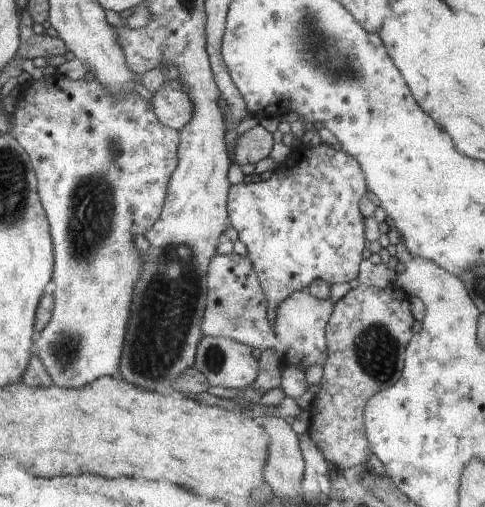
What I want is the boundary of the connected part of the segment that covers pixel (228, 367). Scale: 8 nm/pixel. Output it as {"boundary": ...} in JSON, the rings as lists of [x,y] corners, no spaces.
{"boundary":[[[210,336],[202,338],[194,368],[206,376],[209,386],[240,391],[257,380],[260,372],[248,346],[231,338]]]}

